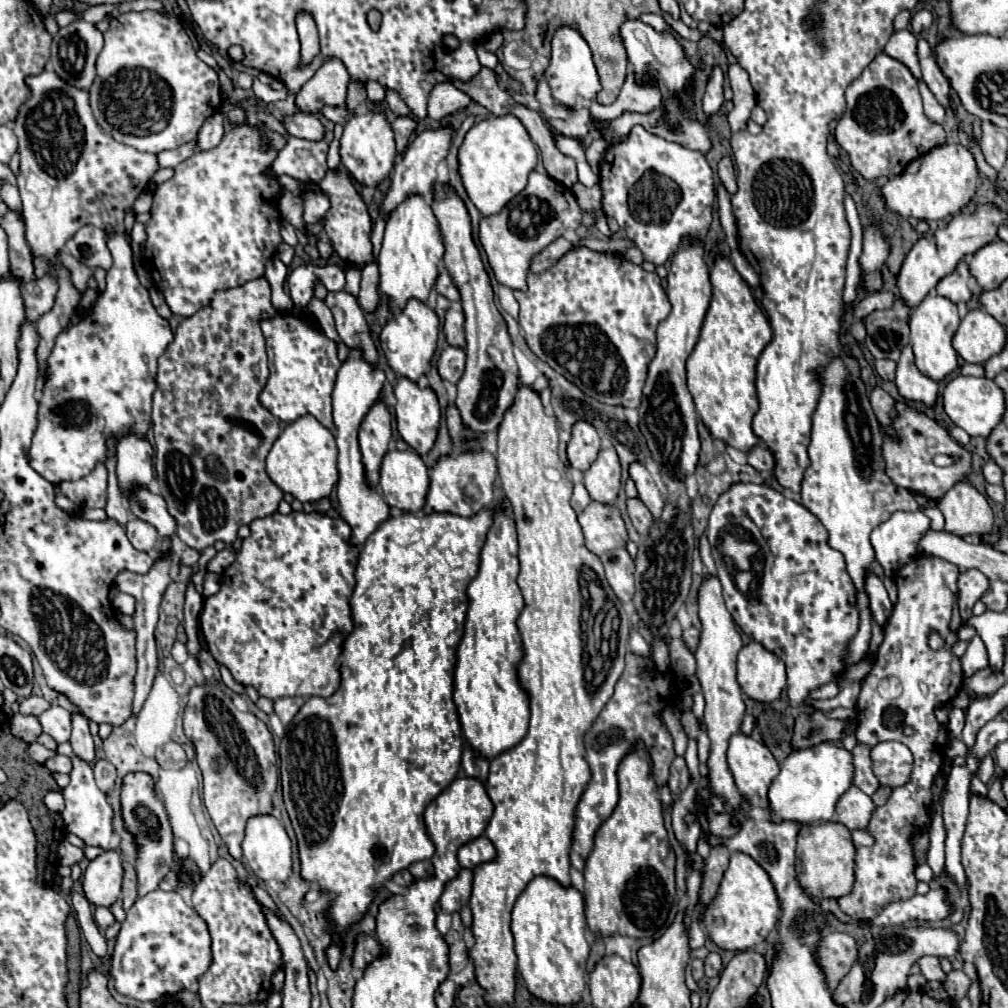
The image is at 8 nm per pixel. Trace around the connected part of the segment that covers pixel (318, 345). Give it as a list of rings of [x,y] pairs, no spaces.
[[[279,311],[273,317],[263,317],[261,331],[265,335],[269,355],[269,379],[259,397],[263,407],[285,423],[293,423],[303,415],[313,415],[321,425],[335,433],[335,423],[331,417],[331,391],[341,367],[337,343],[327,339],[323,329],[313,319],[287,311]]]

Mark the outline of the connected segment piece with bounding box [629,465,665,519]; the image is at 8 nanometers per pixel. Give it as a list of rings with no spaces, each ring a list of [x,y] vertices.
[[[633,465],[633,469],[629,469],[629,473],[631,473],[631,479],[633,479],[635,485],[637,485],[639,499],[647,505],[647,509],[653,513],[653,517],[659,519],[661,513],[663,513],[665,503],[663,503],[663,497],[661,497],[661,493],[659,493],[657,485],[653,483],[651,473],[649,473],[647,467],[643,467],[643,465]]]

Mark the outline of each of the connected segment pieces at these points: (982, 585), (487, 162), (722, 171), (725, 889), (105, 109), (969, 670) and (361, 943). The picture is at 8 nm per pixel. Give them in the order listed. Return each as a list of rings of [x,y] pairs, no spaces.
[[[967,569],[959,575],[959,611],[963,621],[973,617],[973,605],[985,593],[987,587],[989,579],[977,569]]]
[[[513,115],[489,117],[481,123],[475,123],[467,131],[465,141],[459,149],[459,173],[463,185],[483,217],[497,215],[515,195],[519,195],[525,189],[527,177],[535,165],[535,145],[521,121]]]
[[[725,155],[721,161],[719,161],[719,171],[717,171],[719,179],[725,183],[727,191],[733,193],[733,189],[737,189],[737,181],[735,181],[735,169],[733,169],[733,163],[731,163],[731,157]]]
[[[733,853],[731,863],[721,879],[715,901],[707,907],[703,925],[709,929],[711,939],[729,951],[745,951],[765,941],[765,937],[773,931],[779,919],[779,897],[775,893],[773,881],[765,873],[765,869],[745,853]]]
[[[155,11],[113,13],[113,15],[109,17],[109,29],[103,33],[103,37],[105,37],[105,47],[103,47],[103,51],[99,53],[99,59],[97,59],[97,77],[95,77],[93,85],[91,85],[89,95],[91,95],[91,109],[93,109],[93,113],[95,113],[97,123],[99,123],[107,133],[111,133],[111,137],[113,137],[115,141],[125,143],[125,145],[131,145],[131,147],[135,147],[137,151],[147,151],[147,153],[161,153],[161,151],[165,151],[165,149],[177,149],[179,145],[189,143],[189,141],[195,137],[197,129],[203,125],[203,121],[209,119],[213,113],[219,111],[223,99],[221,99],[221,89],[219,89],[217,73],[215,73],[215,69],[211,69],[209,65],[205,65],[203,61],[199,61],[196,50],[193,49],[191,39],[189,39],[186,31],[183,31],[181,22],[177,17],[167,17],[165,13],[155,13]]]
[[[973,637],[960,661],[965,679],[975,675],[979,669],[985,669],[989,665],[985,643],[979,637]]]
[[[359,933],[355,939],[355,951],[353,951],[353,967],[357,969],[365,969],[365,965],[369,965],[369,961],[373,961],[373,957],[381,955],[381,945],[377,945],[375,937],[367,935],[367,933]]]

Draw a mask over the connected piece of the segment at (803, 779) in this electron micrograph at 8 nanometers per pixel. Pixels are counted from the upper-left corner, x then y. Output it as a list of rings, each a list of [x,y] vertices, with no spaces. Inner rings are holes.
[[[821,743],[797,753],[791,753],[781,765],[781,773],[769,787],[769,813],[773,821],[831,821],[837,799],[851,787],[853,781],[853,753],[845,747]]]

